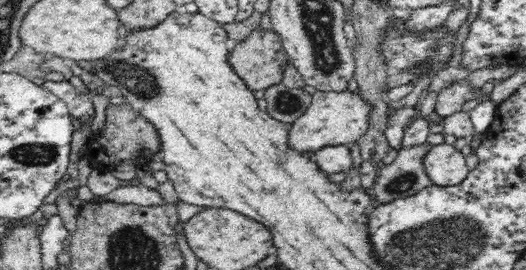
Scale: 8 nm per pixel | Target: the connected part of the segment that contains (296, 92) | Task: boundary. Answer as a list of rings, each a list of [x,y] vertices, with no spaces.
[[[277,84],[265,89],[265,99],[267,112],[271,116],[293,124],[307,112],[313,102],[313,95],[301,88],[287,88],[283,84]]]

